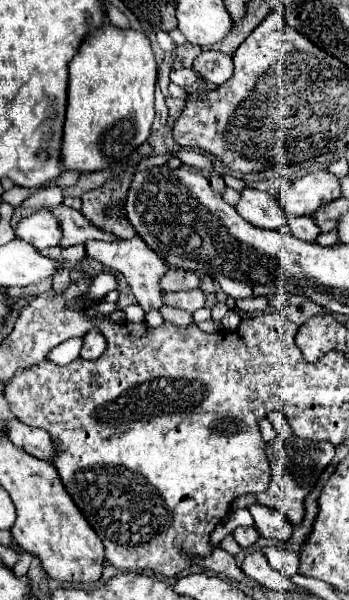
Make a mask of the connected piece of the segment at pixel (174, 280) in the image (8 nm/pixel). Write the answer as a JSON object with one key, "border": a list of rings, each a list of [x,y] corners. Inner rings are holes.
{"border":[[[170,268],[160,282],[162,290],[178,292],[178,290],[194,290],[200,286],[200,276],[194,272],[186,272],[182,268]]]}

